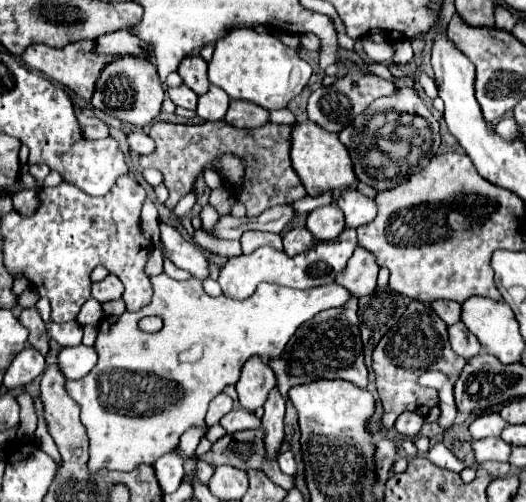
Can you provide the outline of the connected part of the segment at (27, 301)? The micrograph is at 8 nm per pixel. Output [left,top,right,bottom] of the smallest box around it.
[19,285,39,307]

